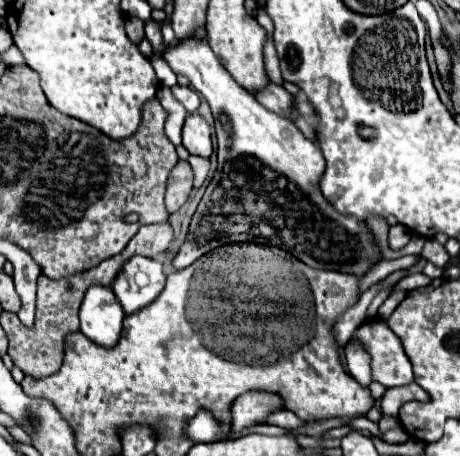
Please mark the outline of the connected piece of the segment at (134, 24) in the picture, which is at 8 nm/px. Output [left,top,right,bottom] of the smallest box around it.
[126,18,144,44]

